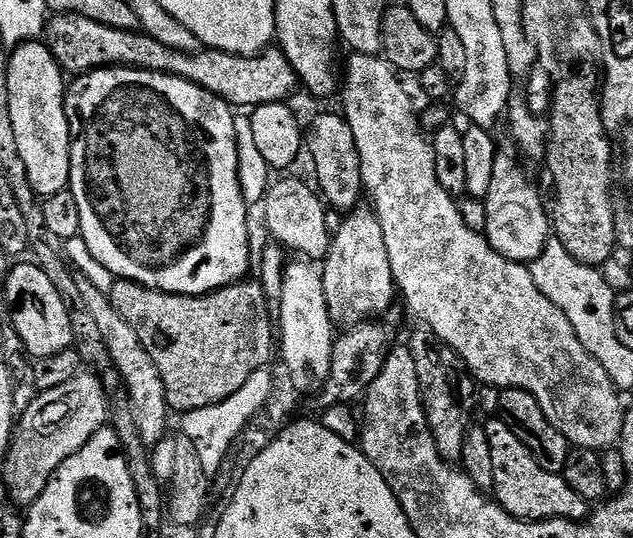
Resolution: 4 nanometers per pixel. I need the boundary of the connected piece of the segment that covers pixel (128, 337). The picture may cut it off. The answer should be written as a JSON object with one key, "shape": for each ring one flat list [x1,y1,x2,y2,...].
{"shape":[[108,302,99,309,89,310,98,324,102,341,110,353,112,366,119,371,127,389,127,404,133,413,135,423,144,444,154,447,166,438,168,434,169,400,166,398,166,387,159,375,159,369,151,358,144,343,139,339,138,332,125,319,119,315,113,304]]}

